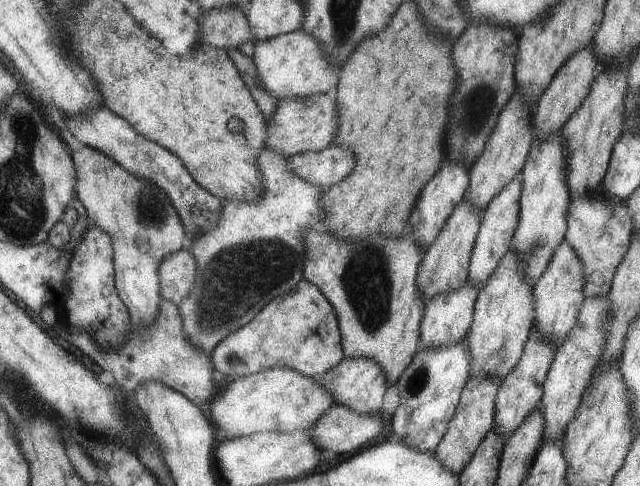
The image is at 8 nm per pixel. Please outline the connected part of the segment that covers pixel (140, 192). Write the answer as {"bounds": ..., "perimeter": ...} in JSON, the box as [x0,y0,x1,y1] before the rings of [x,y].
{"bounds":[70,146,186,330],"perimeter":[[[89,146],[70,151],[75,172],[74,193],[82,203],[87,221],[110,237],[114,288],[130,315],[131,328],[144,330],[158,310],[157,266],[168,253],[186,247],[185,232],[169,198],[142,177],[134,176],[111,158]]]}

